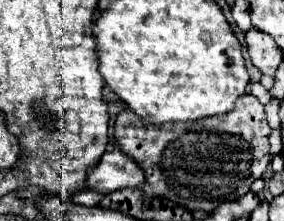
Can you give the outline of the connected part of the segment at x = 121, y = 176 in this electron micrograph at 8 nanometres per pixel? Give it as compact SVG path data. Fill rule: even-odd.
M113 150L105 152L97 166L87 168L85 188L99 194L111 194L127 186L139 186L141 182L143 170L139 170L139 166L135 166L135 162L127 154Z

